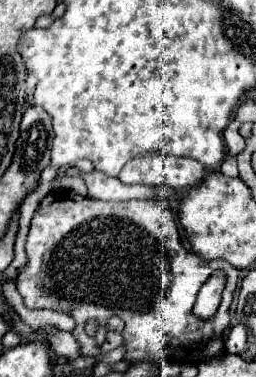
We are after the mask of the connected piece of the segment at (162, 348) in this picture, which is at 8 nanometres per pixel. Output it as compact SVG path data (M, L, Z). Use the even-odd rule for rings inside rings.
M53 189L35 211L27 237L27 265L17 277L17 291L21 293L27 309L53 309L69 313L77 327L73 335L81 345L81 353L93 357L99 353L101 343L107 333L107 319L119 315L125 321L123 341L127 347L125 359L137 361L201 361L225 353L225 335L229 327L229 305L237 287L239 271L225 261L213 263L199 259L199 255L187 251L181 243L175 215L167 205L155 199L141 201L97 201L91 197L81 197L69 189ZM223 269L227 275L227 287L223 291L221 305L211 319L195 319L193 305L197 291L215 271ZM87 319L97 319L99 329L95 337L85 335L83 327Z

